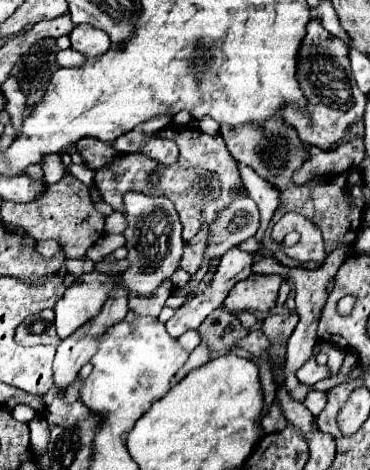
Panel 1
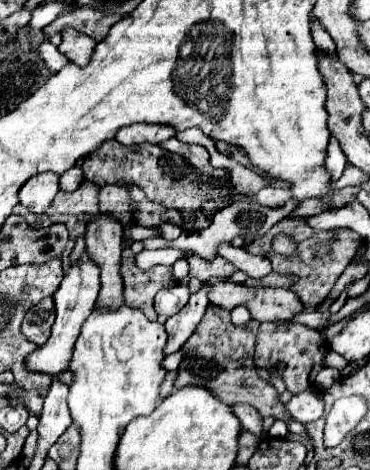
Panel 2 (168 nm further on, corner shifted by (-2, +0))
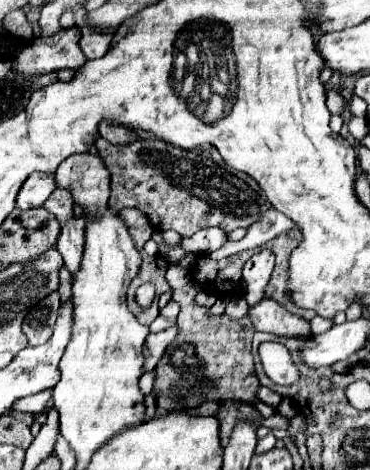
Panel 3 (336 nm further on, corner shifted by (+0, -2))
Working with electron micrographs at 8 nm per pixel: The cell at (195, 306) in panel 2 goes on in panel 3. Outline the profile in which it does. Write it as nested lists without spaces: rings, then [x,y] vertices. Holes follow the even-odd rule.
[[[171,327],[167,331],[161,331],[161,333],[151,333],[145,343],[143,343],[143,357],[145,357],[145,363],[143,363],[143,373],[147,371],[153,371],[157,361],[161,359],[163,351],[167,349],[167,345],[171,343],[171,339],[175,339],[177,335],[177,327]]]

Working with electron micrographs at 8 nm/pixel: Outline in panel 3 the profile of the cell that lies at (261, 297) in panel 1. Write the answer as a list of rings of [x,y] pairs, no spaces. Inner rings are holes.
[[[261,299],[255,307],[251,307],[249,317],[257,331],[281,335],[281,337],[301,337],[307,339],[311,335],[309,321],[291,315],[273,299]]]

